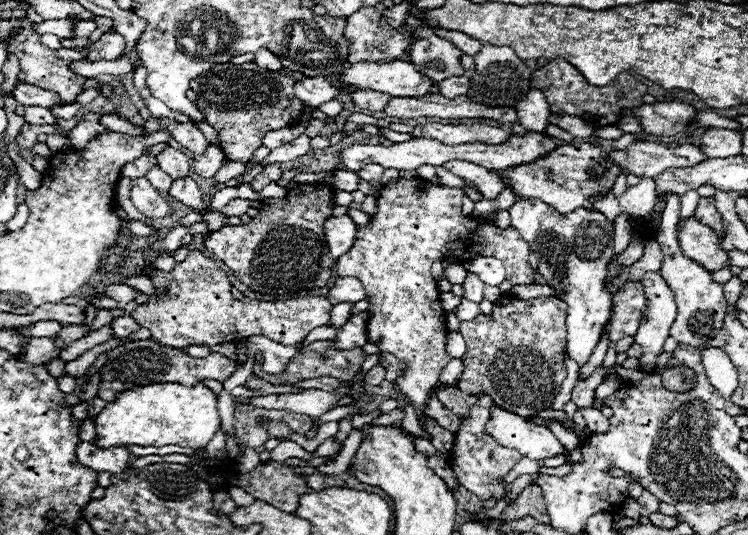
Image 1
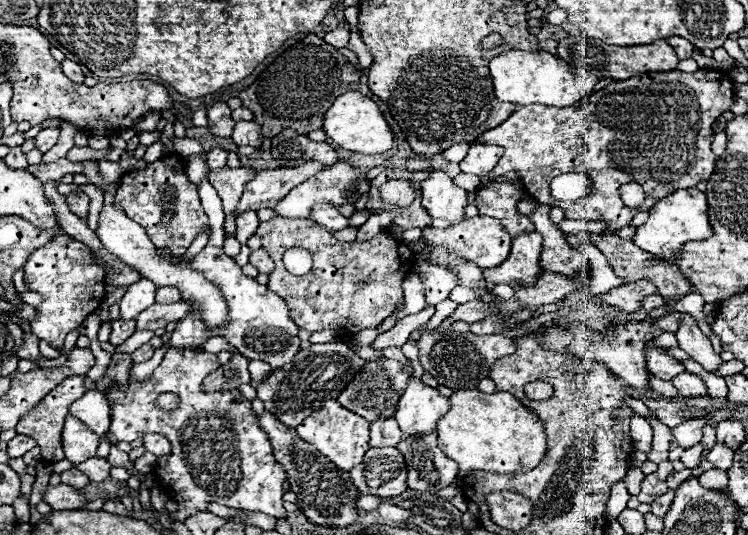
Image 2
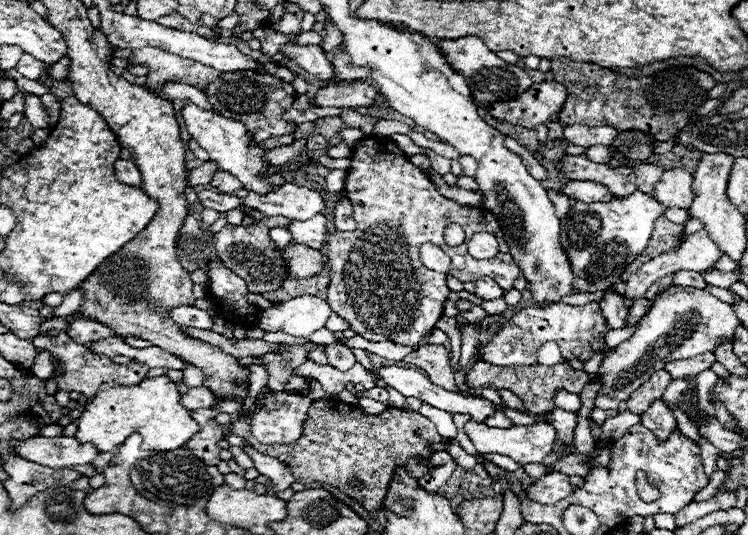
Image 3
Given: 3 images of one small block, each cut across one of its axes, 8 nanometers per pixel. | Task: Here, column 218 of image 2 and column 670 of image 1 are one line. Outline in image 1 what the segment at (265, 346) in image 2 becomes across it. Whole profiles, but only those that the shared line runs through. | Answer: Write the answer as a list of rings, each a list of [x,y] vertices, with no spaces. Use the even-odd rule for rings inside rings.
[[[670,196],[666,200],[666,208],[662,212],[662,230],[658,234],[658,242],[660,246],[664,246],[664,258],[662,258],[662,268],[660,274],[662,278],[668,282],[668,286],[674,292],[676,298],[676,306],[678,306],[678,316],[670,328],[670,336],[678,342],[678,344],[690,344],[690,346],[702,346],[704,342],[712,340],[718,330],[722,328],[724,316],[728,314],[728,302],[722,294],[722,284],[714,282],[710,278],[710,272],[700,266],[698,262],[686,258],[676,242],[676,224],[678,224],[678,216],[680,216],[680,198],[678,196]]]

